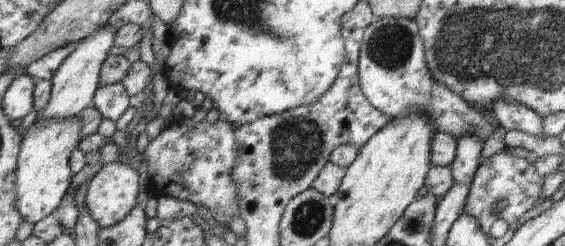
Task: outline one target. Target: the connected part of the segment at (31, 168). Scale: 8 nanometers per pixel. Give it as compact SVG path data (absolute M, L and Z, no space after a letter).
M78 116L68 120L40 120L30 126L28 134L24 134L16 196L20 214L26 222L32 222L36 226L38 222L44 222L46 218L58 214L58 208L72 190L72 180L76 176L76 172L72 170L72 154L82 144L82 132L84 120Z

